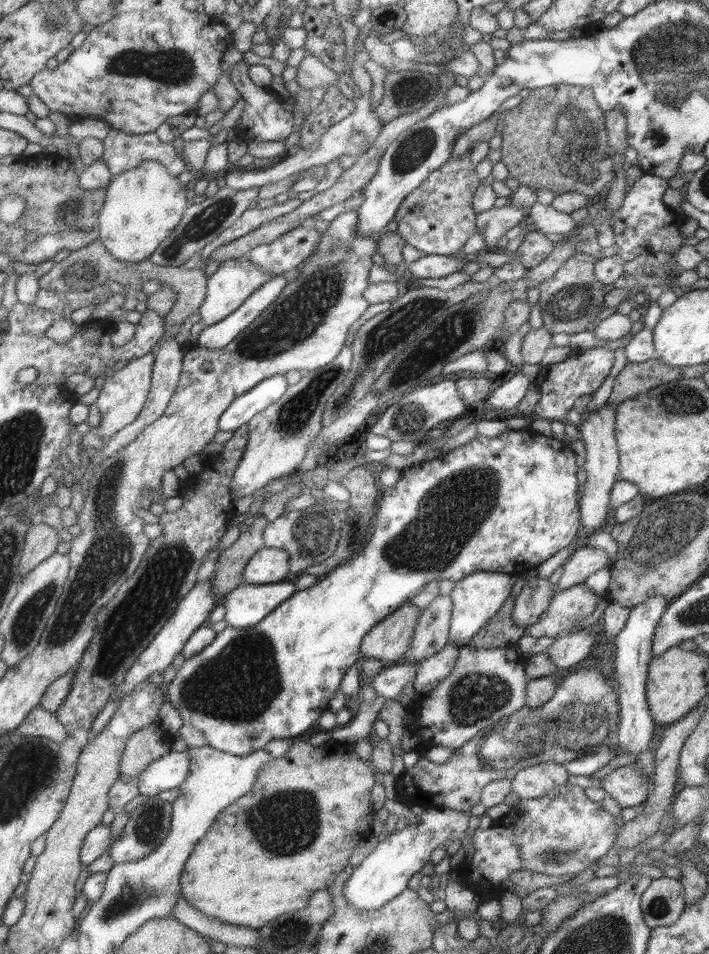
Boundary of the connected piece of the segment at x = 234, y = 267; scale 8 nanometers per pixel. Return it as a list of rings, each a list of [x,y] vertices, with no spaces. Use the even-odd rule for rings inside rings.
[[[247,256],[220,262],[217,271],[207,278],[205,298],[201,306],[196,310],[201,322],[205,324],[205,327],[219,322],[219,320],[225,318],[239,307],[253,293],[253,290],[259,289],[259,286],[276,276],[271,273],[263,273],[248,260]]]

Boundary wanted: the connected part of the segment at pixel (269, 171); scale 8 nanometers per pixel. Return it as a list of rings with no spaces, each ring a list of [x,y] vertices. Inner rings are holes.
[[[357,96],[354,102],[355,109],[353,109],[353,112],[343,118],[343,120],[333,124],[330,128],[327,128],[327,131],[320,137],[319,142],[315,144],[315,150],[299,149],[297,151],[291,151],[281,161],[265,169],[235,169],[231,166],[224,173],[225,185],[235,190],[258,188],[259,186],[263,186],[263,184],[278,182],[282,178],[302,172],[311,166],[320,166],[321,164],[326,166],[339,156],[356,158],[358,155],[364,154],[375,143],[376,137],[378,133],[381,133],[384,124],[379,121],[379,117],[369,107],[370,101],[367,96]]]

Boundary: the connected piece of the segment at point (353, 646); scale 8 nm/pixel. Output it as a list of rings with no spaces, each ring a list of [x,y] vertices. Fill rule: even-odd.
[[[506,429],[495,437],[475,435],[467,444],[463,444],[441,454],[433,460],[418,460],[401,469],[401,475],[391,488],[381,487],[380,498],[377,502],[377,512],[373,518],[371,536],[363,548],[363,552],[355,558],[337,565],[325,578],[317,580],[312,586],[303,590],[296,590],[285,602],[269,612],[264,620],[248,628],[232,628],[227,625],[224,630],[216,634],[213,641],[185,660],[176,671],[175,677],[165,692],[165,700],[179,712],[182,724],[189,724],[197,728],[206,738],[208,746],[220,752],[227,752],[233,756],[243,756],[255,752],[266,746],[272,740],[299,736],[307,728],[311,728],[319,718],[321,712],[328,710],[329,700],[338,691],[341,680],[350,666],[356,665],[362,659],[360,643],[366,632],[385,616],[400,608],[403,603],[409,603],[411,597],[419,594],[426,582],[430,580],[449,579],[456,583],[464,576],[473,572],[501,572],[509,575],[522,576],[527,571],[535,568],[540,562],[547,560],[553,553],[567,548],[575,538],[580,537],[580,510],[577,500],[577,478],[575,477],[577,462],[575,454],[566,443],[553,437],[546,437],[534,430]]]

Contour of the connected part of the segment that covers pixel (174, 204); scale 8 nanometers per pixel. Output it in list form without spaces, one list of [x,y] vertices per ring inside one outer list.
[[[142,161],[134,168],[112,176],[98,217],[99,243],[122,262],[147,260],[159,243],[171,234],[189,206],[185,188],[160,163]]]

